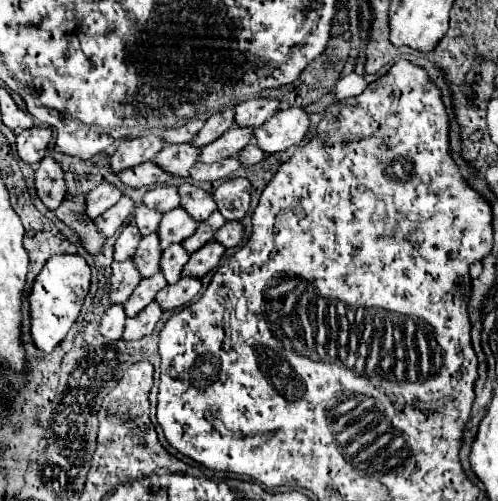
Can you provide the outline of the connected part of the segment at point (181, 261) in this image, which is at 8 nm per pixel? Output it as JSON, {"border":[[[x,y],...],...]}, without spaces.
{"border":[[[177,244],[177,246],[169,246],[163,256],[161,256],[161,272],[167,280],[167,284],[173,284],[181,278],[181,266],[185,266],[185,262],[189,260],[187,250]]]}

